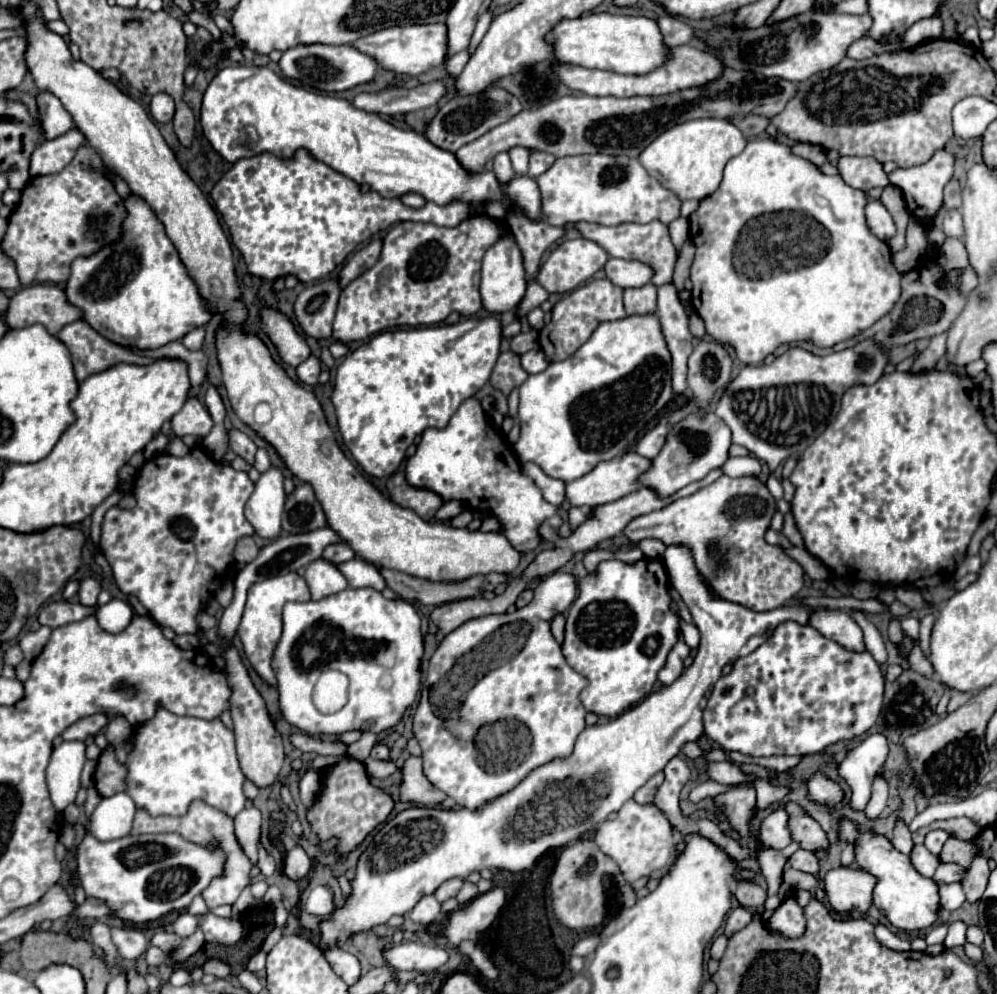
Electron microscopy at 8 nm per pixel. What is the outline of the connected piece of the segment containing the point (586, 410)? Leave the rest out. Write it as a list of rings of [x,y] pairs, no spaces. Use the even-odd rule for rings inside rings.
[[[634,314],[614,322],[602,322],[588,342],[584,342],[570,358],[550,364],[544,372],[532,374],[520,384],[520,440],[514,444],[514,454],[520,462],[538,464],[548,476],[572,482],[582,478],[602,460],[612,460],[622,454],[646,428],[646,424],[672,398],[670,388],[670,350],[656,314]]]

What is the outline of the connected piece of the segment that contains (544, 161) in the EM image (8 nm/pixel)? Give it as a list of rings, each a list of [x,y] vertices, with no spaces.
[[[538,150],[530,152],[530,168],[528,168],[528,176],[538,176],[542,174],[556,158],[552,154],[544,154]]]

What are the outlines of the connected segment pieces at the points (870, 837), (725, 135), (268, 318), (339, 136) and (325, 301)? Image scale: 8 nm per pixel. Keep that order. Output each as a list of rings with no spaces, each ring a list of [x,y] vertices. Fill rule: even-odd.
[[[838,820],[838,832],[842,840],[848,840],[856,846],[856,864],[878,878],[874,888],[874,906],[882,916],[890,920],[898,930],[926,930],[936,924],[940,914],[940,894],[938,884],[932,878],[922,878],[918,870],[914,870],[908,856],[898,852],[886,838],[874,836],[872,832],[862,832],[848,820]]]
[[[700,118],[682,122],[662,132],[650,146],[642,150],[638,160],[652,178],[674,192],[680,200],[702,200],[720,186],[724,164],[740,154],[746,144],[746,136],[730,120]]]
[[[262,310],[262,328],[276,344],[282,360],[290,366],[298,366],[310,356],[310,348],[302,336],[298,336],[294,324],[278,310]]]
[[[240,64],[222,68],[204,92],[200,124],[208,142],[230,164],[262,152],[290,160],[304,148],[312,158],[318,158],[318,162],[326,162],[326,166],[358,184],[370,184],[370,188],[384,198],[418,192],[440,206],[454,198],[462,202],[496,198],[502,204],[510,198],[530,218],[542,218],[540,192],[534,178],[516,176],[508,186],[498,186],[494,172],[468,174],[452,152],[430,144],[422,134],[400,130],[378,114],[354,108],[344,98],[320,96],[294,86],[270,68]]]
[[[326,280],[304,288],[294,302],[294,316],[304,334],[312,338],[330,338],[332,320],[338,304],[340,288],[336,280]]]

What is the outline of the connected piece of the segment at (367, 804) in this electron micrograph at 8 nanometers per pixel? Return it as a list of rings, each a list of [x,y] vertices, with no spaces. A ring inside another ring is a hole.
[[[346,758],[340,764],[334,764],[326,768],[322,776],[322,790],[314,802],[314,806],[308,810],[308,820],[312,824],[312,830],[320,836],[320,840],[328,840],[336,836],[340,840],[338,852],[346,854],[354,850],[368,832],[372,832],[380,822],[384,822],[394,806],[394,800],[374,788],[368,780],[368,774],[364,770],[364,764],[352,758]]]

